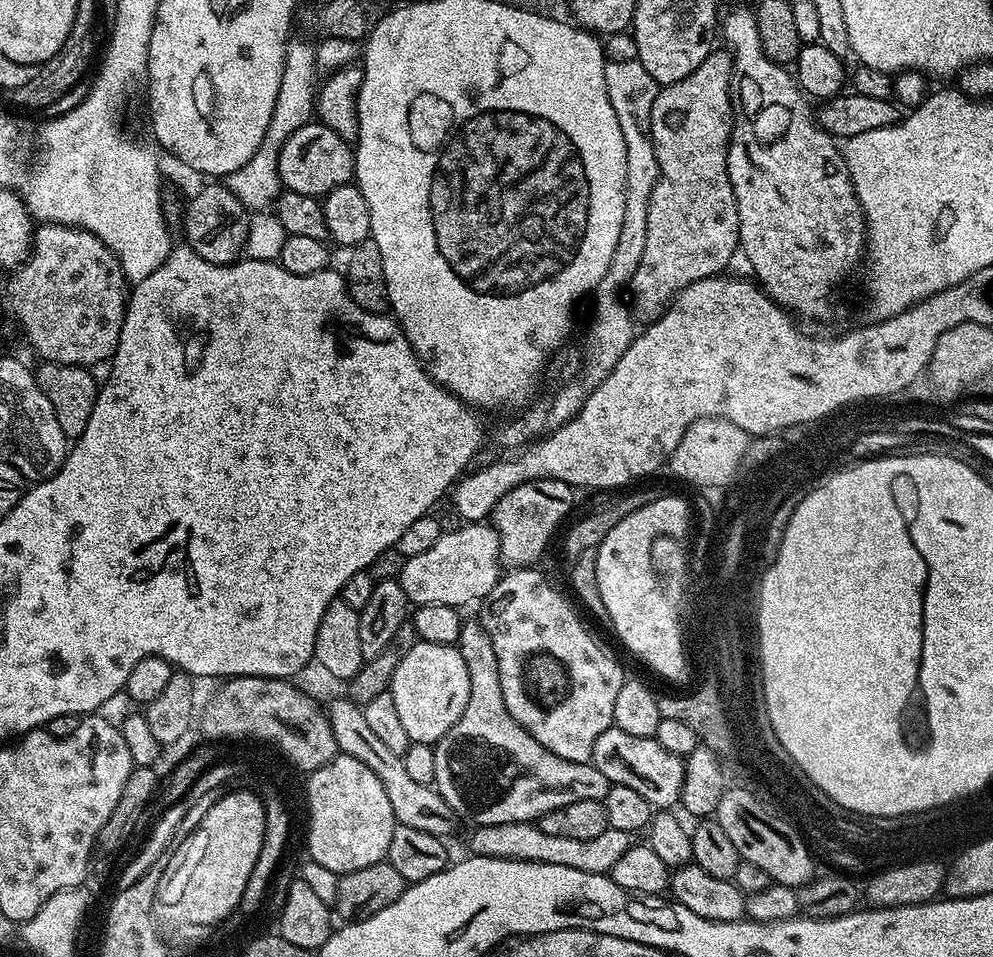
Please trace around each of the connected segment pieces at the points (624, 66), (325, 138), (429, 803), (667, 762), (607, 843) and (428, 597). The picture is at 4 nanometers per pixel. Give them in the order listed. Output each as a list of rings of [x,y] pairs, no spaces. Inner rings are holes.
[[[635,58],[629,60],[609,59],[604,66],[606,74],[606,94],[610,94],[610,106],[614,106],[614,114],[618,118],[618,126],[622,126],[622,138],[626,142],[626,186],[624,187],[624,213],[622,214],[622,234],[618,234],[618,246],[614,246],[614,258],[610,258],[610,266],[602,278],[602,282],[596,291],[591,293],[592,321],[584,332],[584,357],[579,365],[579,372],[588,372],[592,364],[596,364],[596,388],[602,386],[606,374],[618,366],[618,358],[626,354],[630,342],[638,334],[638,328],[632,325],[633,313],[629,305],[620,301],[620,295],[625,295],[626,289],[634,278],[634,270],[638,270],[638,262],[642,262],[642,250],[646,250],[646,210],[650,194],[654,194],[654,186],[660,177],[658,170],[658,158],[654,156],[652,135],[650,134],[650,110],[654,110],[654,98],[658,91],[658,85],[653,76]]]
[[[309,122],[294,130],[280,148],[278,174],[287,191],[323,198],[330,190],[349,183],[356,174],[354,148],[326,125]]]
[[[351,698],[343,699],[334,701],[326,708],[337,749],[345,756],[358,758],[358,762],[370,766],[370,770],[378,774],[378,782],[382,782],[386,789],[386,798],[390,798],[390,807],[394,809],[397,824],[422,830],[425,834],[448,838],[452,832],[452,820],[454,821],[452,807],[444,801],[442,794],[437,792],[435,787],[412,781],[404,765],[404,757],[394,754],[394,750],[387,749],[375,736],[374,730],[370,730],[363,707]]]
[[[610,727],[602,734],[598,734],[590,763],[598,770],[602,770],[602,774],[606,774],[609,785],[621,784],[630,787],[651,804],[653,809],[668,810],[680,803],[684,760],[670,750],[664,749],[651,736],[638,738],[634,734],[626,734],[626,730]]]
[[[506,822],[482,824],[471,829],[468,836],[468,852],[474,856],[493,856],[503,860],[529,860],[554,866],[570,866],[574,870],[611,873],[614,862],[626,854],[630,847],[630,834],[626,830],[605,827],[598,838],[562,838],[558,834],[546,834],[536,822]]]
[[[464,522],[459,526],[453,532],[441,531],[430,550],[405,559],[398,579],[409,605],[450,606],[460,610],[463,604],[483,601],[494,590],[502,575],[498,534],[488,522]]]

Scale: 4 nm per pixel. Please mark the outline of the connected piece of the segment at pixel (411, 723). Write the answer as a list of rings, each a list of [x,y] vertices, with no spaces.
[[[417,642],[398,662],[390,691],[402,726],[412,742],[436,745],[446,730],[462,718],[462,710],[470,702],[470,674],[466,674],[466,662],[462,662],[459,647]]]

